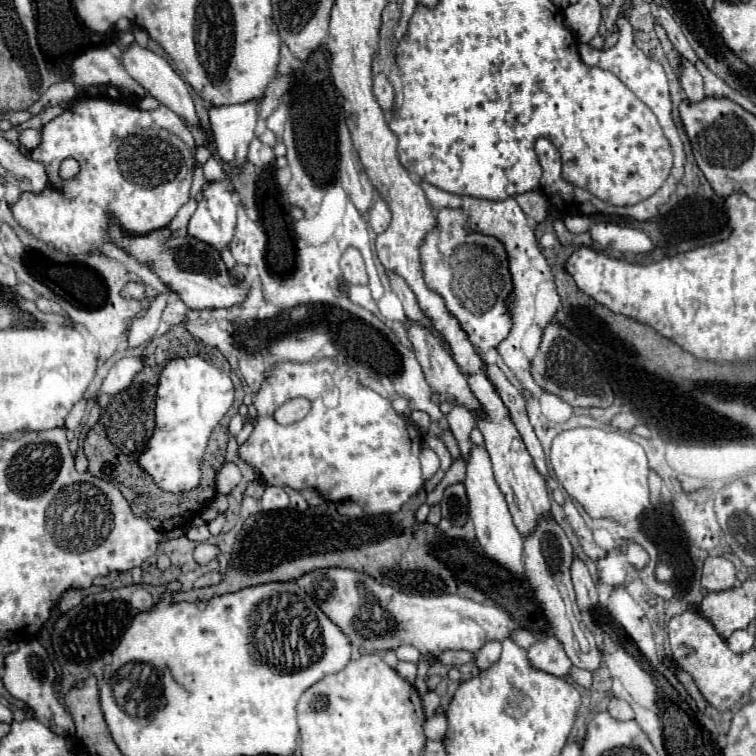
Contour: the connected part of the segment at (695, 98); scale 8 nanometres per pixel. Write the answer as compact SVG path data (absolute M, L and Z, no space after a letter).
M683 59L683 65L681 65L681 87L683 87L683 91L685 91L685 95L691 103L699 103L699 101L707 99L701 73L685 59Z

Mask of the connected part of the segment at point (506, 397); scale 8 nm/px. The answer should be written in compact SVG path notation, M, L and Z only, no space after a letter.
M485 365L485 369L489 371L489 379L493 379L493 385L497 387L497 393L499 393L499 397L503 399L505 407L511 411L511 419L513 419L517 431L521 433L521 437L523 437L523 441L525 441L525 445L527 445L527 451L531 453L531 457L533 457L533 461L535 461L537 471L539 471L543 477L549 477L547 463L545 463L545 453L543 453L543 449L541 449L541 443L539 443L539 439L537 439L537 435L535 435L535 431L533 431L531 423L529 423L527 411L525 411L527 403L525 403L523 393L507 381L507 377L503 375L503 371L501 371L499 367L495 367L495 365L489 365L489 367L487 367L487 365Z

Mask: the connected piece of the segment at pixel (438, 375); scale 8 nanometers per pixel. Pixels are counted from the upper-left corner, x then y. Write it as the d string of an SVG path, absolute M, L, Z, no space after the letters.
M407 321L407 337L409 341L413 343L413 349L415 349L415 355L425 371L425 377L431 385L431 391L433 391L433 401L439 403L439 401L449 401L449 403L461 403L465 405L469 411L477 409L479 403L477 399L473 397L473 393L469 391L469 385L465 383L465 377L457 371L457 365L453 363L451 355L445 351L443 343L439 341L439 337L433 333L431 327L423 327L423 325L417 325L413 321Z

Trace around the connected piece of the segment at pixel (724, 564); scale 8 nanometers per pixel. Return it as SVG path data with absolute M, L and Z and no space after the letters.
M707 557L703 565L701 585L707 591L723 591L737 585L737 569L727 557Z

